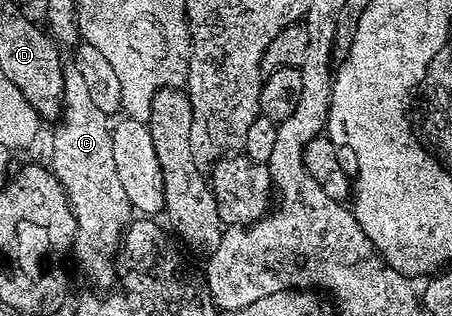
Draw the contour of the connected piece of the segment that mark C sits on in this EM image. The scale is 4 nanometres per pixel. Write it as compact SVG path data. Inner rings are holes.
M76 66L65 69L65 81L63 82L63 98L65 104L61 107L61 114L57 129L53 132L53 164L51 170L59 178L63 190L73 207L77 233L73 243L72 255L75 264L81 267L81 272L93 284L98 284L98 289L105 290L109 283L114 283L115 268L113 272L113 259L118 259L123 248L123 233L129 228L135 216L133 203L123 191L123 182L119 182L119 170L115 170L115 150L113 149L113 129L110 117L95 106L91 93L87 90L87 82L83 82L83 74L79 74Z

